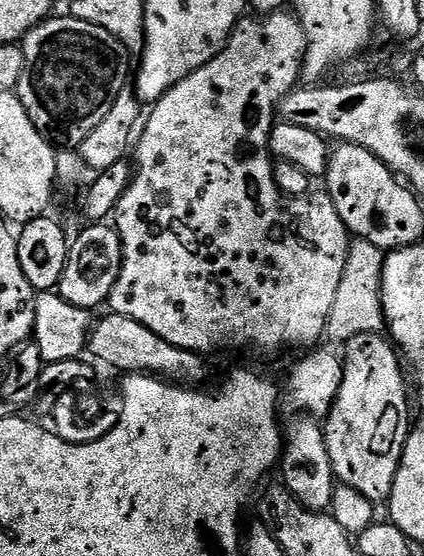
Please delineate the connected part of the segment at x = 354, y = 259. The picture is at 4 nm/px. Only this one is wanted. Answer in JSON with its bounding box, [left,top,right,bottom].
[328,239,386,342]

